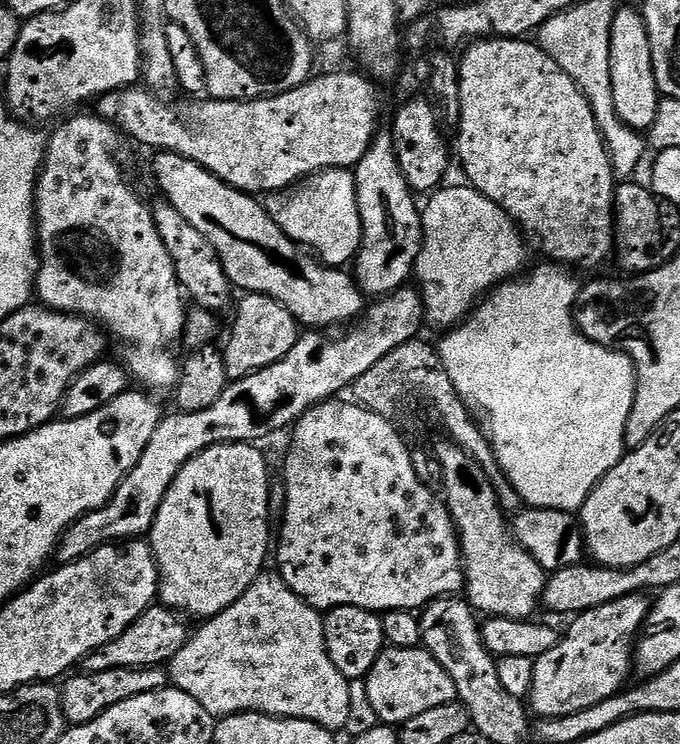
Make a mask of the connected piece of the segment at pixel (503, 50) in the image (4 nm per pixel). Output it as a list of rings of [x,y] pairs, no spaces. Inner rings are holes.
[[[485,38],[469,43],[463,49],[464,57],[461,55],[458,60],[460,70],[460,127],[455,133],[454,152],[460,155],[460,164],[464,167],[464,172],[468,175],[467,183],[476,188],[490,202],[494,202],[507,216],[516,223],[521,232],[540,240],[540,252],[549,261],[555,262],[560,266],[571,266],[576,268],[596,268],[599,264],[604,264],[608,260],[608,255],[613,255],[614,245],[616,244],[616,186],[617,177],[612,171],[612,163],[608,157],[608,147],[604,144],[602,134],[598,130],[598,122],[594,118],[594,110],[590,102],[582,94],[582,90],[546,54],[540,49],[539,43],[533,42],[528,38],[513,38],[501,40],[499,38]]]

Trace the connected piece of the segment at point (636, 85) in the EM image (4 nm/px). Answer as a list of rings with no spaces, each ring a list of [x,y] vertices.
[[[617,7],[616,17],[610,26],[610,86],[612,101],[618,118],[626,126],[647,130],[658,114],[662,93],[650,54],[650,34],[646,30],[643,11]]]

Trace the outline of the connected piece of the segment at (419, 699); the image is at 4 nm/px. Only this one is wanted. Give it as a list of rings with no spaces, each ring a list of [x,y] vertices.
[[[423,646],[402,650],[385,647],[384,653],[374,662],[362,687],[368,695],[368,704],[381,725],[399,726],[426,714],[426,710],[435,710],[438,706],[457,703],[454,678],[438,666],[438,662]]]

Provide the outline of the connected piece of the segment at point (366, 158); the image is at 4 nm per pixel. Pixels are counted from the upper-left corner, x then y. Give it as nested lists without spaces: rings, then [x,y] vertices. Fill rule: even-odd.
[[[377,131],[366,154],[356,164],[354,175],[364,235],[354,261],[354,279],[365,297],[389,296],[413,279],[416,259],[424,241],[422,212],[418,204],[416,208],[417,197],[400,169],[391,131]]]

